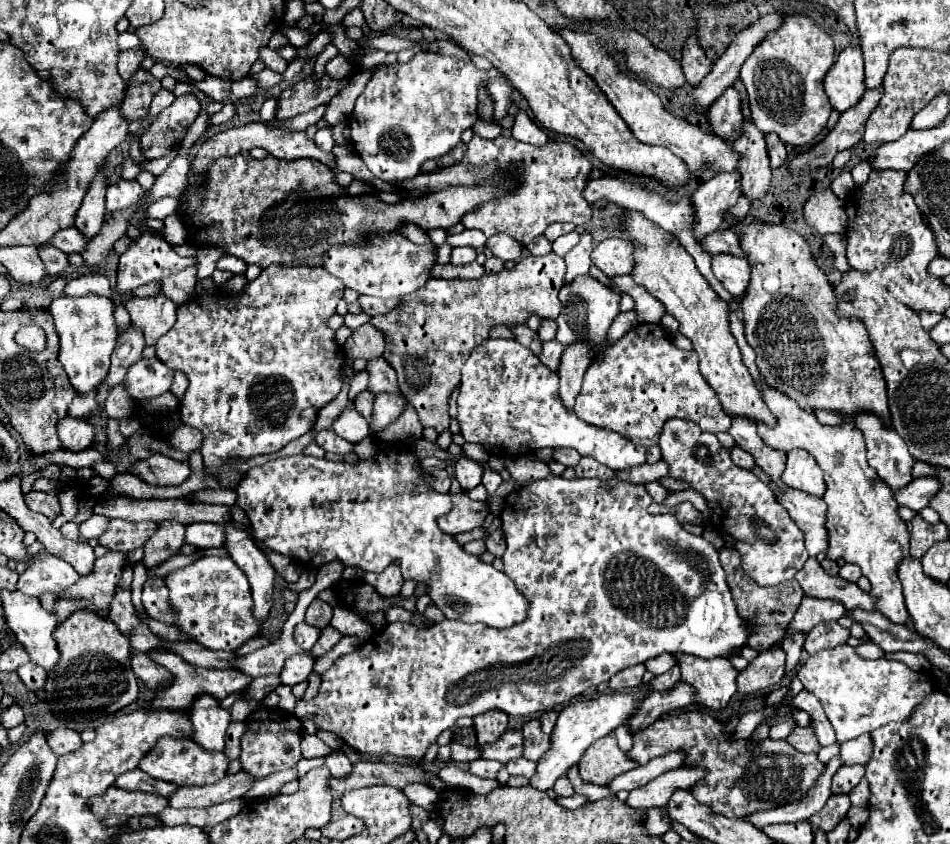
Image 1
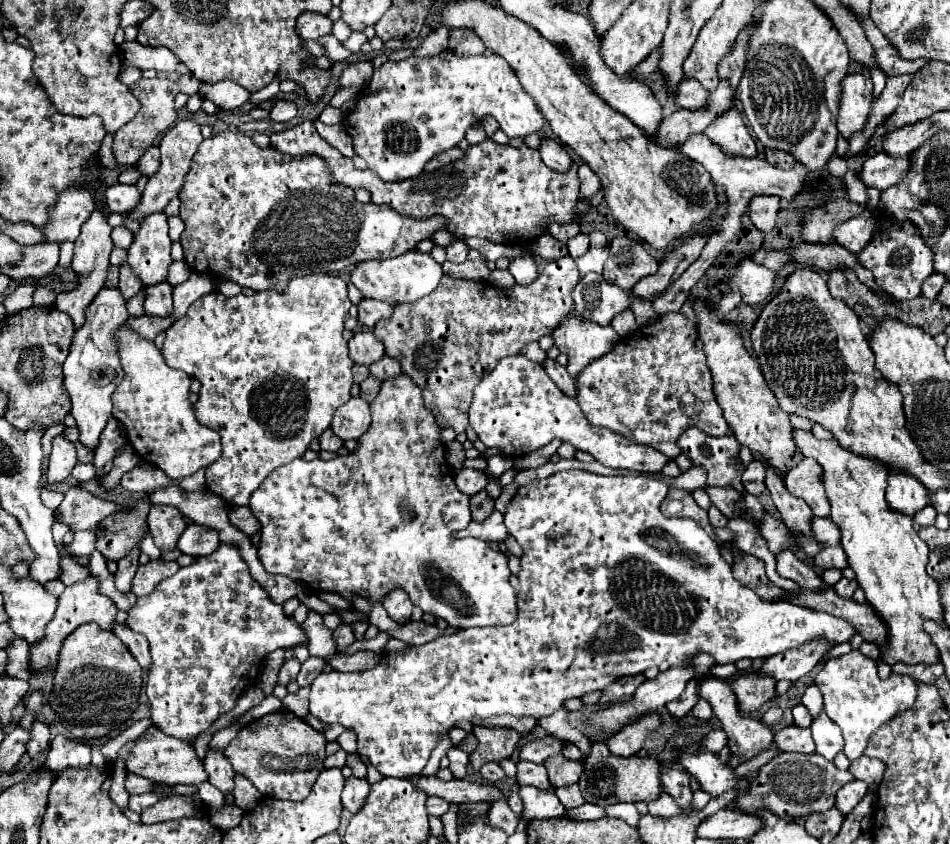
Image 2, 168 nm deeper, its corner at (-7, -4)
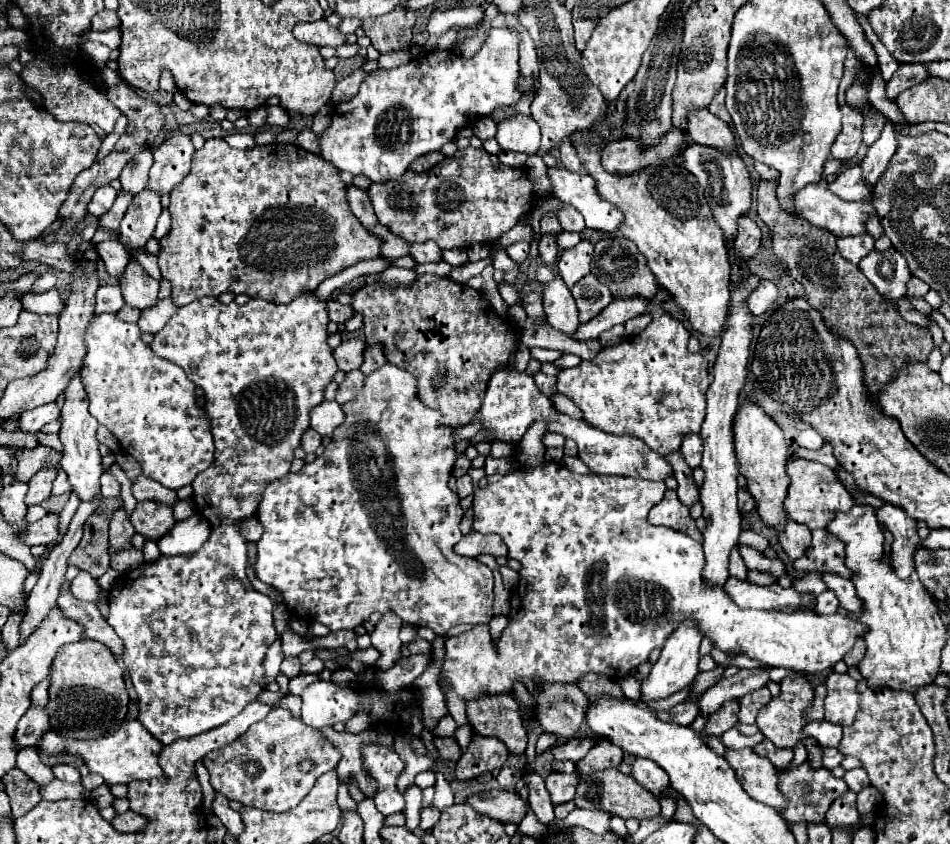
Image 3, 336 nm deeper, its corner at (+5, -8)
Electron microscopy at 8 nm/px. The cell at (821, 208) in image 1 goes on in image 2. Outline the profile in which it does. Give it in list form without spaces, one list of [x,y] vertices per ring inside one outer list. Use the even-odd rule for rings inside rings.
[[[864,210],[860,216],[854,216],[854,218],[846,220],[844,224],[840,224],[834,230],[834,236],[840,246],[848,248],[848,252],[858,254],[872,240],[874,228],[876,228],[874,214],[870,210]]]

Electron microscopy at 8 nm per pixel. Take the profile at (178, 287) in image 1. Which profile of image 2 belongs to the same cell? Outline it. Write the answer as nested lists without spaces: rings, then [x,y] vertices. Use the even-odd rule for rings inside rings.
[[[140,290],[134,298],[130,298],[128,300],[128,314],[132,316],[132,318],[138,318],[138,316],[143,316],[143,307],[142,302],[144,302],[144,290]]]

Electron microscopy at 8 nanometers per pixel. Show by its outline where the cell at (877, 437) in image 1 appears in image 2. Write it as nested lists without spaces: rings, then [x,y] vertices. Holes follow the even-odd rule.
[[[890,470],[886,502],[890,504],[890,508],[894,508],[894,512],[914,516],[914,512],[928,506],[928,492],[914,476]]]

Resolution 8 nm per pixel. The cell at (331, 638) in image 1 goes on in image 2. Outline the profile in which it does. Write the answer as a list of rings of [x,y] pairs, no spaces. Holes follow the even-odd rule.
[[[348,624],[338,626],[338,628],[334,630],[334,640],[336,640],[336,644],[338,644],[338,650],[342,650],[344,646],[350,646],[350,644],[356,640],[352,626],[348,626]]]

